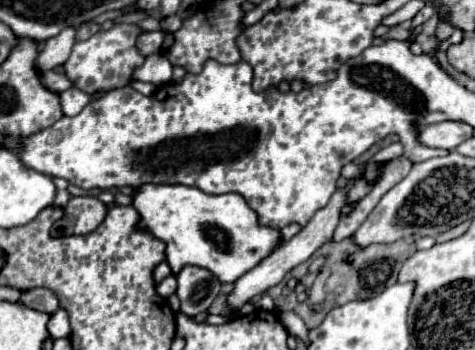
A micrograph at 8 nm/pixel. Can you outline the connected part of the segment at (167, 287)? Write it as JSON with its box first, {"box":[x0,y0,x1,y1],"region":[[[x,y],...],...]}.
{"box":[156,275,176,297],"region":[[[174,275],[164,277],[162,283],[156,287],[156,291],[158,291],[162,297],[170,297],[170,295],[176,291],[176,277],[174,277]]]}

